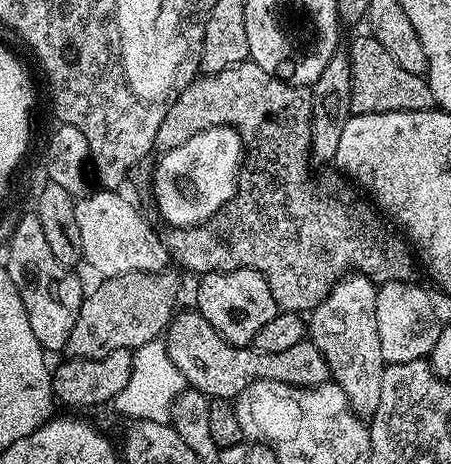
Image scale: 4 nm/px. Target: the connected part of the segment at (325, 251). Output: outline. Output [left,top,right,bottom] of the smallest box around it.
[171,165,414,312]

